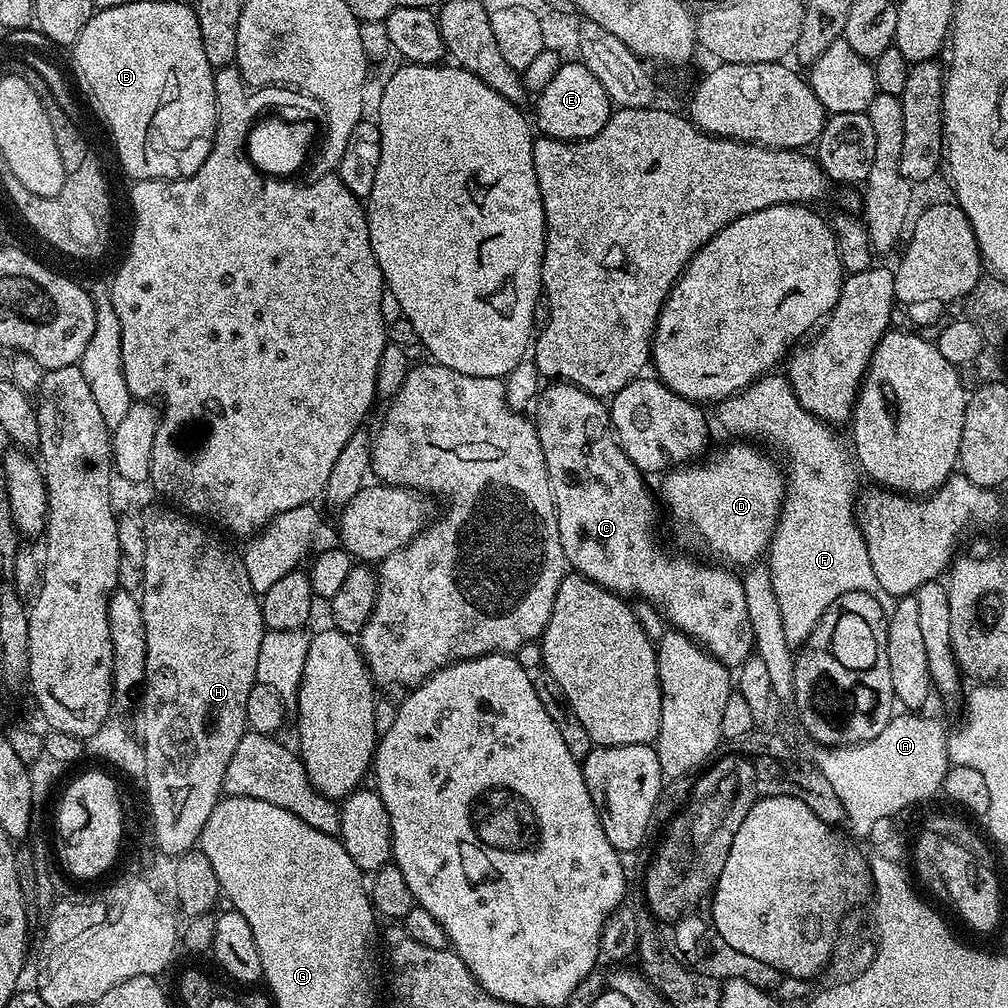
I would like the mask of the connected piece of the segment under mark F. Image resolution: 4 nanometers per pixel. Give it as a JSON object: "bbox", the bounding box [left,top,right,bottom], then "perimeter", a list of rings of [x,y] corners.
{"bbox":[715,373,897,650],"perimeter":[[[778,373],[760,377],[741,392],[719,401],[715,408],[717,422],[726,431],[733,432],[736,435],[733,437],[747,438],[761,445],[769,444],[764,446],[769,449],[777,447],[786,453],[784,502],[775,534],[772,536],[772,543],[766,553],[766,563],[770,570],[770,578],[774,582],[774,594],[778,599],[778,608],[782,615],[782,630],[785,633],[786,644],[798,650],[808,640],[830,602],[834,602],[835,598],[842,594],[873,593],[887,618],[894,614],[897,597],[880,588],[877,575],[874,574],[874,568],[870,563],[865,538],[855,515],[858,472],[849,451],[847,454],[835,434],[837,431],[831,425],[801,406],[793,392],[792,384],[783,373]]]}

